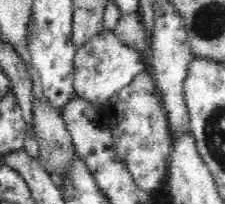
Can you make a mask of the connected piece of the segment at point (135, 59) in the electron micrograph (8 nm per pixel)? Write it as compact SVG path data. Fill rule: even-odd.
M102 30L82 48L77 48L73 65L73 84L75 93L92 103L106 103L116 92L132 84L135 76L146 70L143 56L138 50L129 48L110 30Z

